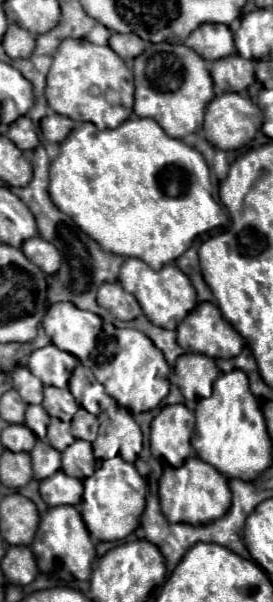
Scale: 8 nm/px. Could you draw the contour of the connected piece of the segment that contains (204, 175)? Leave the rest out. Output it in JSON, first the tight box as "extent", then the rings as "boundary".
{"extent":[48,118,228,270],"boundary":[[[130,118],[112,130],[98,130],[90,122],[80,124],[60,144],[60,154],[50,164],[48,192],[58,210],[66,212],[104,252],[140,258],[154,270],[182,256],[196,236],[228,226],[228,214],[212,198],[210,170],[204,156],[182,140],[170,138],[158,122],[150,118]]]}

